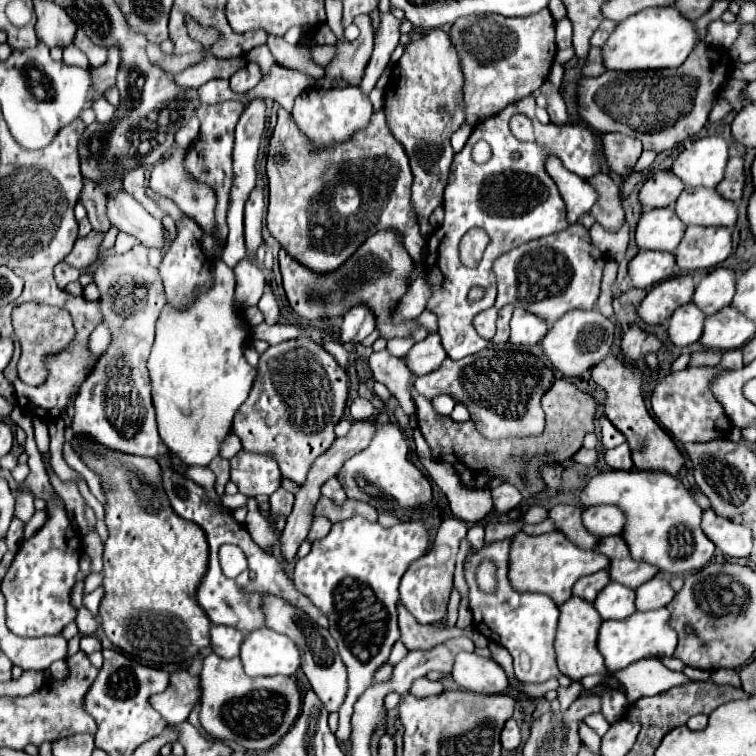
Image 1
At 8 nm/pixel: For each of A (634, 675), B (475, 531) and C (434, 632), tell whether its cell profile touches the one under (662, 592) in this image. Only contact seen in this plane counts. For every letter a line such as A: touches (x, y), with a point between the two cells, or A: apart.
A: apart
B: apart
C: apart

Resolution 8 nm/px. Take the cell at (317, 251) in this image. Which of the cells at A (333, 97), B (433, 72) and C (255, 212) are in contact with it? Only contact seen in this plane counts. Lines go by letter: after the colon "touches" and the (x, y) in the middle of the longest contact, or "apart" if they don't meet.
A: touches (330, 142)
B: touches (408, 161)
C: touches (264, 214)

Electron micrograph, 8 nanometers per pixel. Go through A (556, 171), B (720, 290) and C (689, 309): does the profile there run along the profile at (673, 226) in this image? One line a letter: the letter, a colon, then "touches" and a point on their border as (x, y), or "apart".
A: apart
B: apart
C: apart

